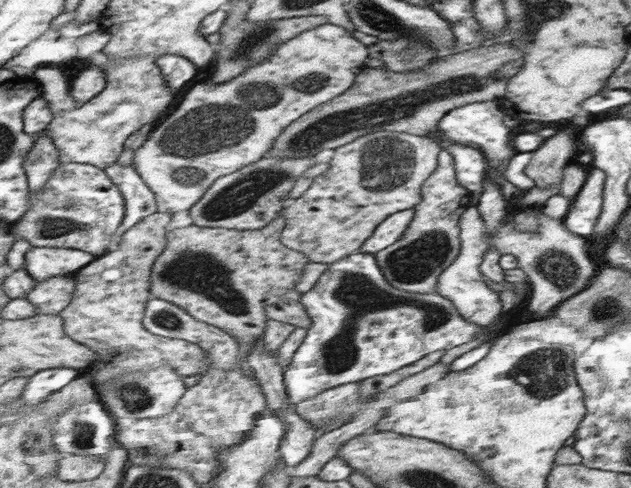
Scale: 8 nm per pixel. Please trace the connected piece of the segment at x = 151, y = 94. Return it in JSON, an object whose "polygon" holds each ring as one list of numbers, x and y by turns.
{"polygon":[[100,52,86,60,88,67,102,67,107,72,108,84,102,94,72,112,54,114,50,101,42,96,32,102,24,112,28,133,38,135,46,128,60,150,63,164,93,164,108,168,122,158,131,136,142,127,158,120,160,114,174,102,174,90,168,88,164,74,157,64,158,56,134,56,114,60,110,54]]}

